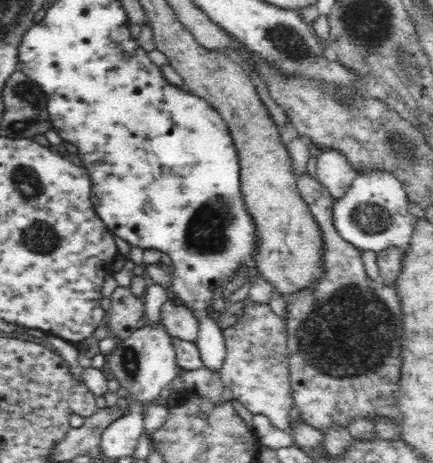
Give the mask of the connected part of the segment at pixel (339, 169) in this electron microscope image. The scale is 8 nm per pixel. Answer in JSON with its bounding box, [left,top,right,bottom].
[315,148,356,197]

